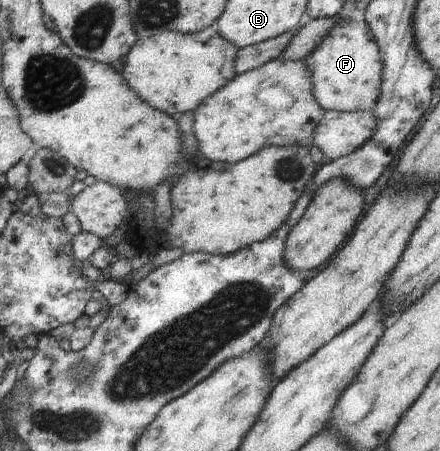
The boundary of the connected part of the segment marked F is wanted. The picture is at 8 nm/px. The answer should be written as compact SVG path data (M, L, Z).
M350 18L340 19L329 36L305 61L313 77L313 96L324 111L372 111L382 92L384 60L370 26Z

